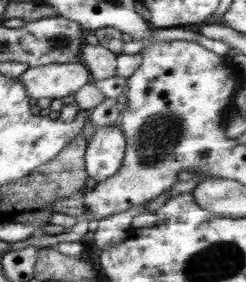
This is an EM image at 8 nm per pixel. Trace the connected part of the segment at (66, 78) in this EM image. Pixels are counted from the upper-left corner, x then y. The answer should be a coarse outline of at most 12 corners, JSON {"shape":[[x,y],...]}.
{"shape":[[82,61],[29,67],[31,98],[63,98],[94,82]]}

